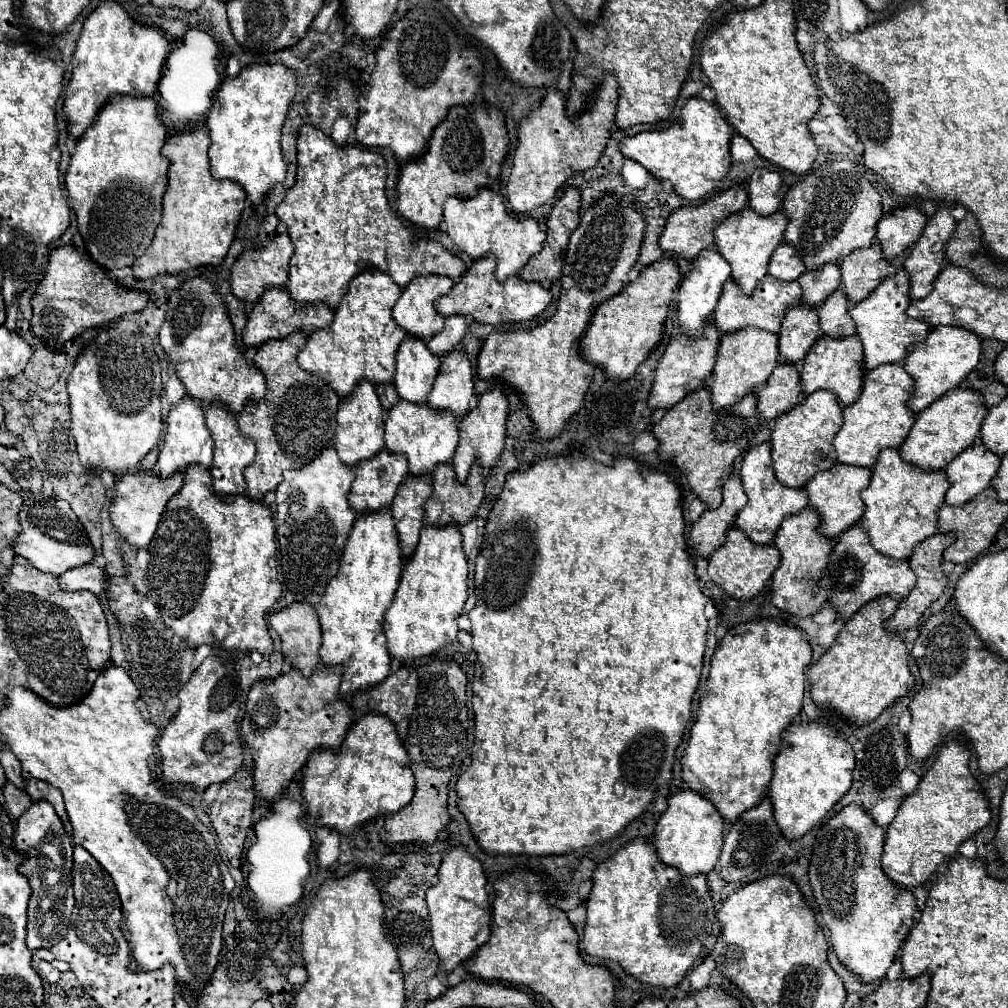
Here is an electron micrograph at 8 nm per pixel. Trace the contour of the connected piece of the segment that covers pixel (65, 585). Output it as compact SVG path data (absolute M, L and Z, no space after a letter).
M84 564L82 568L70 568L70 572L64 572L58 576L58 586L62 590L90 590L94 594L100 594L104 590L104 570L94 564Z

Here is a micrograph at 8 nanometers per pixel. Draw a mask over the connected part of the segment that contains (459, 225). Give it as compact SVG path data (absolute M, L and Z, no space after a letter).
M482 188L478 196L460 200L450 196L444 202L444 228L450 240L472 260L478 260L486 254L494 254L498 258L496 278L502 282L510 276L518 276L518 272L526 266L526 262L534 256L534 252L540 252L546 242L546 232L542 232L542 226L538 220L522 216L518 220L516 216L508 214L504 200L500 194Z

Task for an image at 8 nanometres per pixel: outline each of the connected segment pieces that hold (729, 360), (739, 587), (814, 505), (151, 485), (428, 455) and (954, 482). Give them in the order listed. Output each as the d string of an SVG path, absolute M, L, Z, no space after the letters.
M744 328L734 334L724 334L718 344L718 356L710 384L714 410L724 410L742 400L746 394L758 392L758 386L762 386L770 378L776 366L778 366L778 334L756 328Z
M732 528L726 534L726 542L724 546L720 546L708 560L708 576L710 580L722 588L728 596L736 598L736 600L750 600L752 596L756 596L756 592L762 592L766 588L766 584L770 582L774 570L780 564L780 552L774 546L760 546L748 540L748 536L738 530Z
M834 464L830 470L818 472L818 476L814 476L814 480L810 480L810 484L804 486L806 492L808 492L808 504L820 518L818 532L824 534L826 538L836 540L842 532L852 528L860 520L860 516L864 512L860 492L868 484L870 484L870 470L866 470L866 468Z
M134 474L134 476L122 476L116 482L116 498L110 506L110 520L118 534L134 548L148 548L160 516L166 508L166 502L182 488L184 476L170 476L166 480L156 478L154 474Z
M400 400L386 412L386 450L392 454L404 454L408 458L412 476L432 476L438 464L450 464L458 446L456 418L446 412L434 412L428 406L410 404Z
M972 444L956 456L946 468L950 488L944 502L950 506L962 506L974 496L978 496L994 478L1000 468L1000 458L986 450L982 444Z

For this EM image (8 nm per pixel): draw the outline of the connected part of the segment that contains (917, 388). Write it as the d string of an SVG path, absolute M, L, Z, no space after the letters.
M956 326L932 328L926 342L916 344L902 362L904 370L914 378L914 394L906 402L908 408L912 412L922 412L934 400L942 398L948 390L958 388L962 380L974 370L978 360L980 360L980 340L970 330Z

